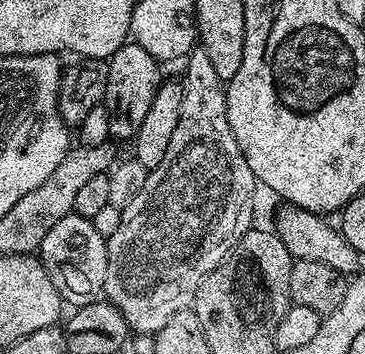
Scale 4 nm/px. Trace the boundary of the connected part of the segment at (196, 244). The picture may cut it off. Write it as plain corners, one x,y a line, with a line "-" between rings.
197,46
190,51
184,66
186,66
186,70
180,80
183,86
183,98
182,110
178,110
178,126
174,130
174,135
170,137
170,146
166,146
166,154
163,156
162,162
154,170
155,175
161,176
161,180
153,179
146,186
142,186
139,194
125,208
120,209
119,228
114,230
114,234
106,238
108,242
108,265
106,266
103,295
108,303
113,304
124,315
129,329
133,333
155,334
166,322
166,318
178,314
178,310
189,307
195,301
198,286
204,281
204,277
209,276
223,262
228,253
235,248
236,243
253,227
252,195
255,194
256,188
258,189
258,181
234,138
234,130
230,130
230,122
226,118
226,88
224,82
218,78
214,66
211,65
210,58
207,57
202,47

